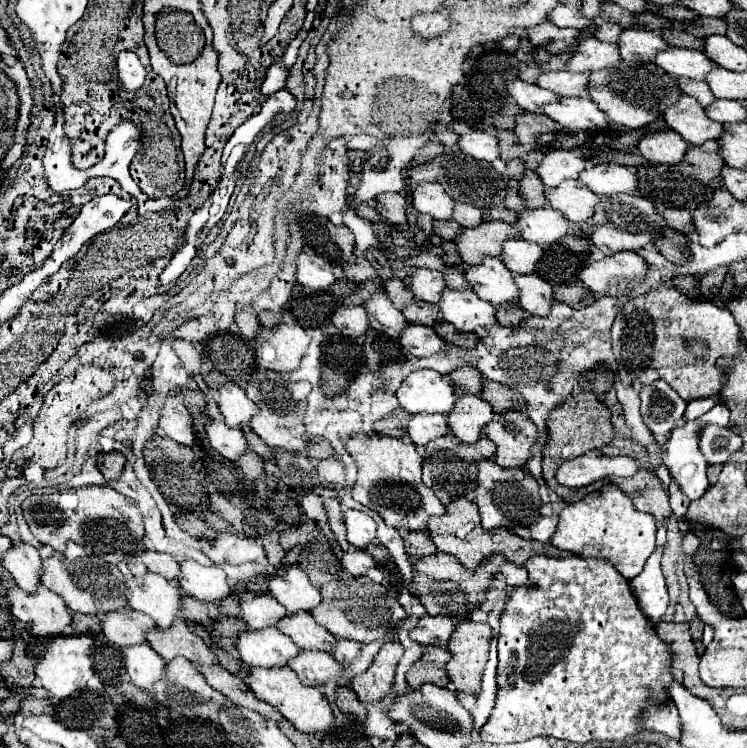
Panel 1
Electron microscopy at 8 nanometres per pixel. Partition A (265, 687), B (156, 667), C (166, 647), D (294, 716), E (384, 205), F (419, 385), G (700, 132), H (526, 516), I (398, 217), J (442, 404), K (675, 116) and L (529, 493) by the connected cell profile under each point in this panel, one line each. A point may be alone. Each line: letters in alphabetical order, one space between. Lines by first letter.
A D
B
C
E I
F J
G K
H L

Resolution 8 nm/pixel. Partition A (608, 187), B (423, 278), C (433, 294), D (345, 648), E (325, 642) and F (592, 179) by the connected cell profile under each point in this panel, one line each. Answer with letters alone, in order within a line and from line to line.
A F
B C
D
E

